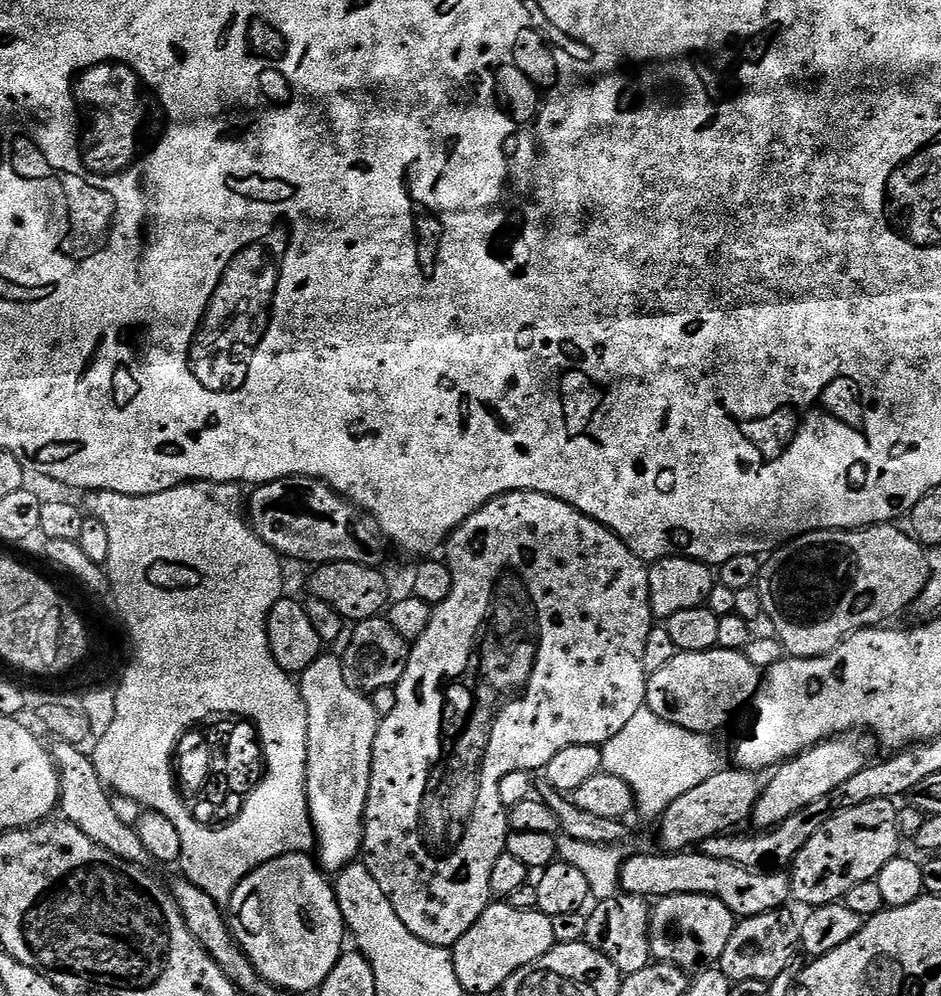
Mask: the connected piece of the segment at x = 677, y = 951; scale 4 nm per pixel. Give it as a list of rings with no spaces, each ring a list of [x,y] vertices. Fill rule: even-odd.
[[[706,894],[661,896],[651,905],[651,910],[652,960],[685,970],[715,965],[738,923],[737,916],[722,901]]]

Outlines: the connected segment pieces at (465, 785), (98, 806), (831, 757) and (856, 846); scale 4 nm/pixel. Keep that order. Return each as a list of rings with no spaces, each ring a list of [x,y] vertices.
[[[508,492],[505,496],[499,496],[490,502],[486,502],[486,506],[482,506],[477,512],[470,514],[470,518],[466,518],[466,522],[462,522],[453,530],[452,535],[446,541],[447,548],[446,563],[454,578],[450,598],[446,598],[441,604],[433,607],[430,626],[426,626],[426,634],[422,634],[411,645],[412,653],[408,659],[406,674],[402,674],[402,678],[396,683],[395,687],[398,694],[398,703],[394,705],[394,710],[389,716],[381,719],[380,729],[376,731],[376,737],[374,738],[370,790],[368,791],[366,810],[364,811],[362,863],[366,870],[370,870],[370,874],[374,874],[374,882],[378,882],[378,886],[382,886],[386,898],[390,898],[390,906],[394,906],[394,914],[398,914],[398,918],[402,918],[402,926],[406,926],[406,930],[410,930],[410,934],[422,938],[422,942],[426,942],[430,946],[451,950],[460,941],[462,934],[466,934],[466,930],[470,930],[470,926],[474,926],[474,922],[478,922],[478,918],[487,910],[490,901],[493,899],[490,890],[490,873],[494,871],[494,862],[498,862],[500,855],[507,849],[510,835],[508,813],[499,798],[499,783],[502,782],[502,778],[514,771],[524,771],[531,774],[539,773],[548,765],[550,758],[554,758],[554,754],[558,754],[558,750],[566,750],[566,746],[586,746],[587,744],[602,746],[607,740],[614,738],[614,734],[618,734],[618,730],[622,730],[622,726],[626,726],[626,722],[630,722],[630,718],[634,718],[634,714],[638,714],[640,708],[645,707],[648,698],[648,682],[644,663],[642,662],[642,654],[646,650],[646,638],[654,626],[654,617],[650,606],[649,565],[641,560],[635,552],[629,550],[628,545],[612,529],[600,524],[594,518],[590,518],[586,513],[579,512],[577,508],[570,506],[565,500],[548,496],[545,492]]]
[[[60,742],[56,746],[57,748],[51,749],[51,753],[57,768],[60,769],[62,795],[58,808],[63,819],[78,826],[78,830],[82,830],[82,834],[86,834],[90,842],[98,842],[98,846],[110,850],[110,854],[131,864],[147,865],[150,857],[146,846],[142,846],[142,838],[138,838],[133,825],[122,822],[122,818],[118,818],[118,813],[112,805],[112,796],[102,782],[91,755],[83,747],[74,744]]]
[[[845,734],[831,740],[821,740],[813,748],[808,748],[807,751],[779,765],[775,773],[777,776],[769,784],[767,781],[763,785],[756,809],[750,817],[750,824],[753,824],[751,827],[756,830],[777,828],[788,818],[798,814],[798,810],[810,806],[810,802],[818,802],[818,798],[826,798],[826,794],[838,790],[842,782],[850,782],[850,778],[854,778],[858,770],[868,767],[868,744],[856,736],[859,735]]]
[[[871,800],[862,806],[845,808],[843,812],[837,812],[798,850],[794,858],[790,875],[792,877],[792,900],[795,903],[808,904],[809,909],[821,908],[824,904],[835,904],[843,901],[846,894],[850,894],[853,886],[858,886],[858,882],[876,879],[876,875],[901,851],[900,843],[900,814],[892,800]]]

